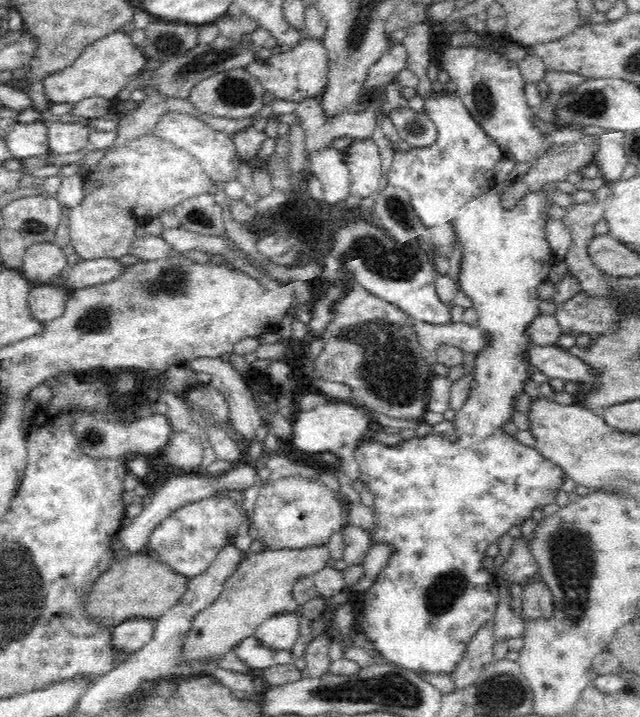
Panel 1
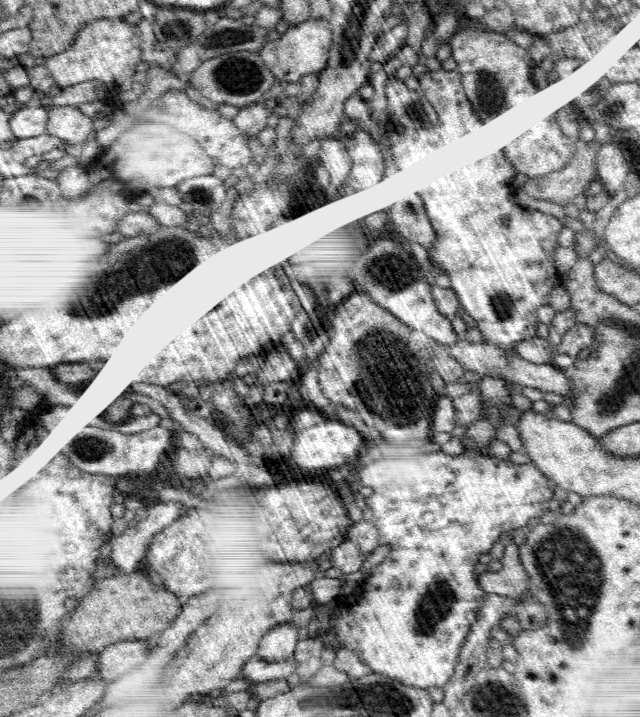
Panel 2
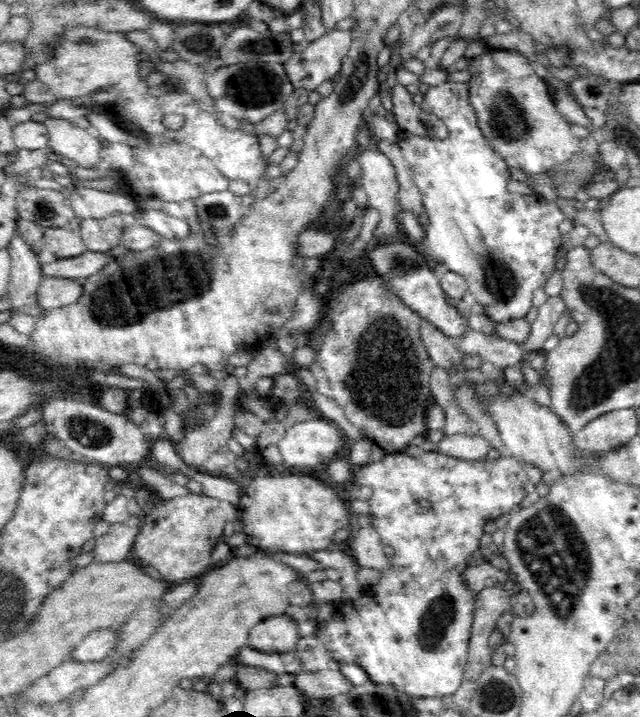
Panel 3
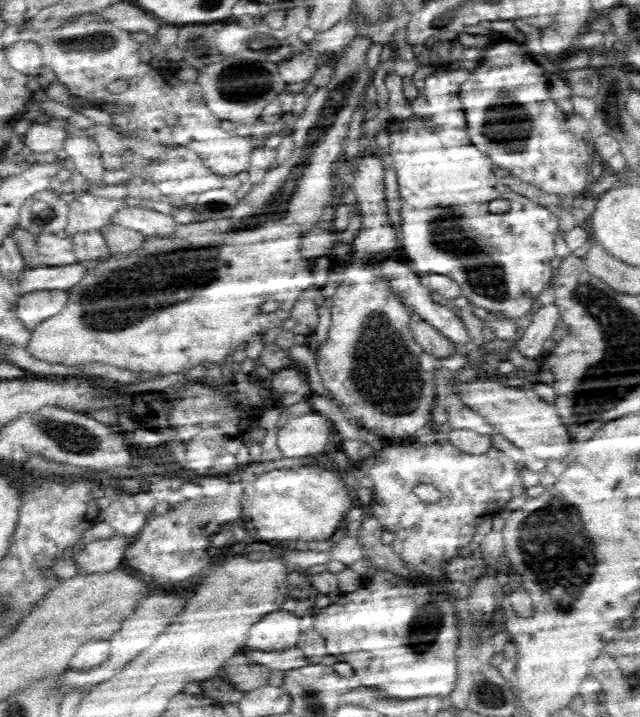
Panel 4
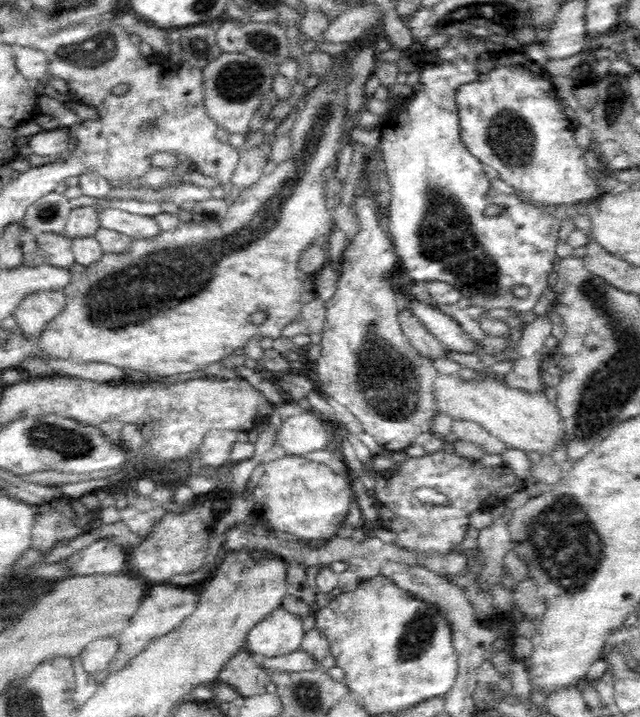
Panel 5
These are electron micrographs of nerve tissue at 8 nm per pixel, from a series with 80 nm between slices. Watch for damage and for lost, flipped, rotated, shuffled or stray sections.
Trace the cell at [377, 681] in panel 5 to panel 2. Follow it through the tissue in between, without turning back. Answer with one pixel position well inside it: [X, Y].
[439, 511]

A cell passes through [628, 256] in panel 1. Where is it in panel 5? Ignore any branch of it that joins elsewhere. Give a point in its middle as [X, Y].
[637, 279]

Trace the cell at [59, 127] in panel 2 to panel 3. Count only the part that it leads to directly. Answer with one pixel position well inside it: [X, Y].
[79, 144]

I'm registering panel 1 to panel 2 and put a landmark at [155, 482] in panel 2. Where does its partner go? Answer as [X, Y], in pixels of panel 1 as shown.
[158, 468]

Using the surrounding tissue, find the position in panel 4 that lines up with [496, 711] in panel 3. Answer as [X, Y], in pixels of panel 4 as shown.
[491, 709]

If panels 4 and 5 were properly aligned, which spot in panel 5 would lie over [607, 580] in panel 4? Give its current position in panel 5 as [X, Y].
[617, 574]

